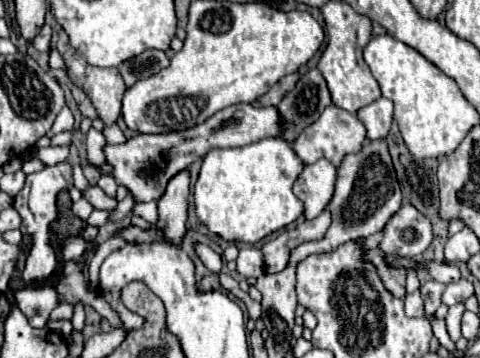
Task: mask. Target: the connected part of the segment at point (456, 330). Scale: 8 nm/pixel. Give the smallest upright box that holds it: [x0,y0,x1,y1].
[446,303,464,341]

